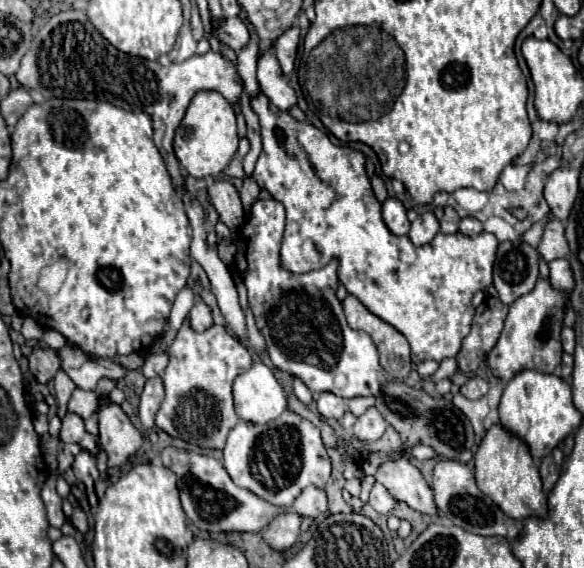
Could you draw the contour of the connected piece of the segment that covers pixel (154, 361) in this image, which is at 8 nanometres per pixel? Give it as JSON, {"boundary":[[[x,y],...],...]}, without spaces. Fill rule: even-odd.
{"boundary":[[[146,355],[144,365],[142,365],[144,377],[146,377],[146,379],[160,377],[162,371],[166,369],[166,363],[168,363],[168,355]]]}

